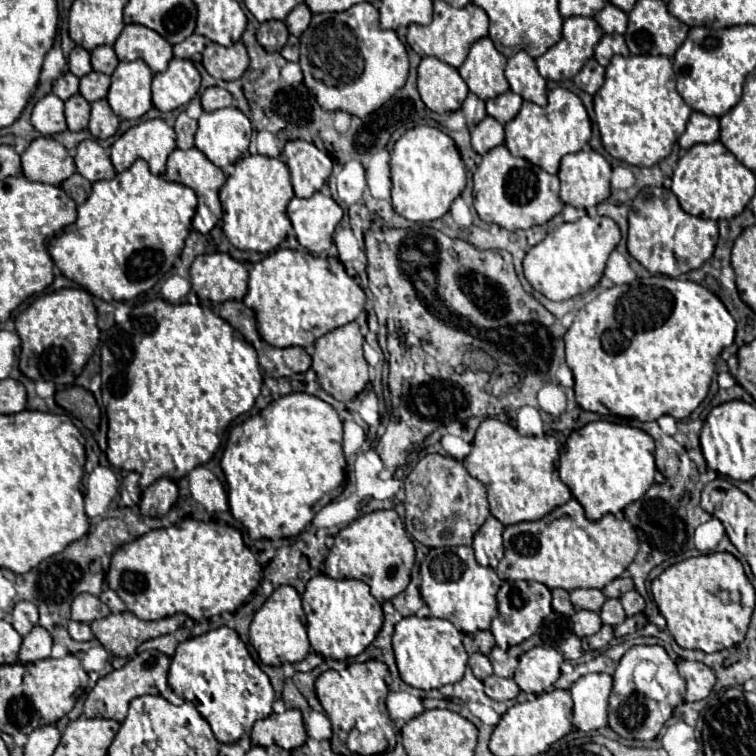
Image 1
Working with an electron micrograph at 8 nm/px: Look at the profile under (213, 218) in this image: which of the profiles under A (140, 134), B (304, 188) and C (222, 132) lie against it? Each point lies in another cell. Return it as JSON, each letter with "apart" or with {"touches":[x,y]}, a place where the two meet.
{"A":{"touches":[166,161]},"B":"apart","C":{"touches":[206,157]}}

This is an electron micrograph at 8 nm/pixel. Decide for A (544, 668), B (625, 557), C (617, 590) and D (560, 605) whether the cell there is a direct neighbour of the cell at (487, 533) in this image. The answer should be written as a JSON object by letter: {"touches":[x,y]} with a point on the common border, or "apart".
{"A":"apart","B":{"touches":[503,547]},"C":"apart","D":"apart"}

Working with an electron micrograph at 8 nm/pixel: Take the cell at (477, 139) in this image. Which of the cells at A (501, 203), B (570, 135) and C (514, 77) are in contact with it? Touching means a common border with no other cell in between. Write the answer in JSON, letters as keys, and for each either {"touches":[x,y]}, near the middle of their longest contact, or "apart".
{"A":{"touches":[491,148]},"B":{"touches":[504,134]},"C":"apart"}

